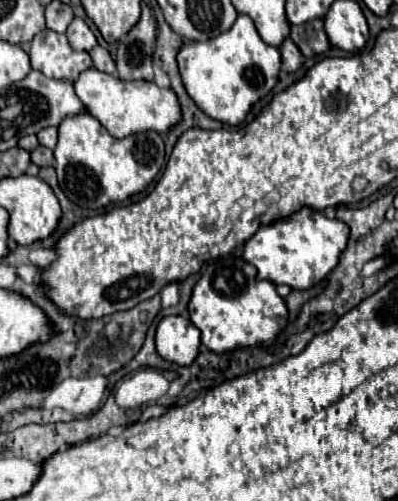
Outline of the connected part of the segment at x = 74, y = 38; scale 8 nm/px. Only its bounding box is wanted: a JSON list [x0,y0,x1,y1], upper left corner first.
[67,17,97,51]

